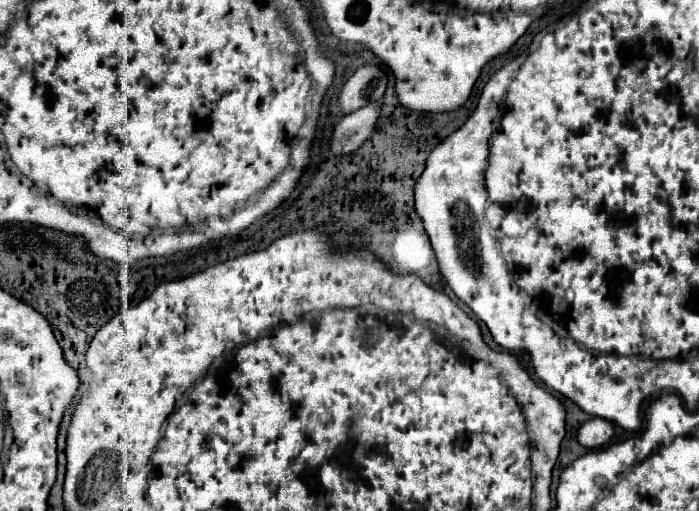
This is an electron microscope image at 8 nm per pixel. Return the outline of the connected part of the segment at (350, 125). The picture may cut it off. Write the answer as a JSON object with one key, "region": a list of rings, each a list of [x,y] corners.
{"region":[[[381,101],[365,105],[363,109],[343,117],[343,121],[335,127],[331,139],[331,151],[335,155],[353,153],[367,137],[373,135],[379,117],[381,117]]]}

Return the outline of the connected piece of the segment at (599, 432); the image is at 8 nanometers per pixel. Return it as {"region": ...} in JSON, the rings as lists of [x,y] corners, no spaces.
{"region":[[[593,417],[591,421],[583,423],[583,427],[579,429],[577,439],[587,449],[599,449],[605,443],[609,443],[609,439],[613,437],[613,433],[615,433],[615,425],[611,421]]]}

